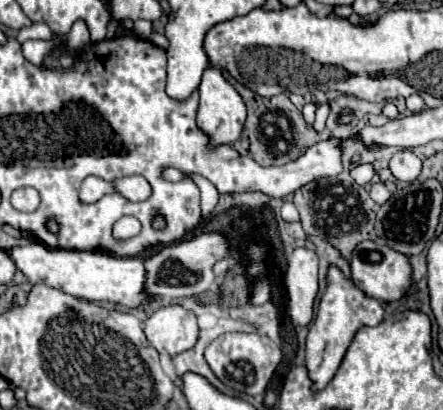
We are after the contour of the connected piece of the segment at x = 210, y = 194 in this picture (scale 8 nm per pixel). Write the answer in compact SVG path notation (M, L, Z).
M194 176L194 181L200 187L200 191L202 191L202 217L208 219L210 213L212 213L212 209L218 203L220 193L218 193L218 189L209 180L202 176Z

